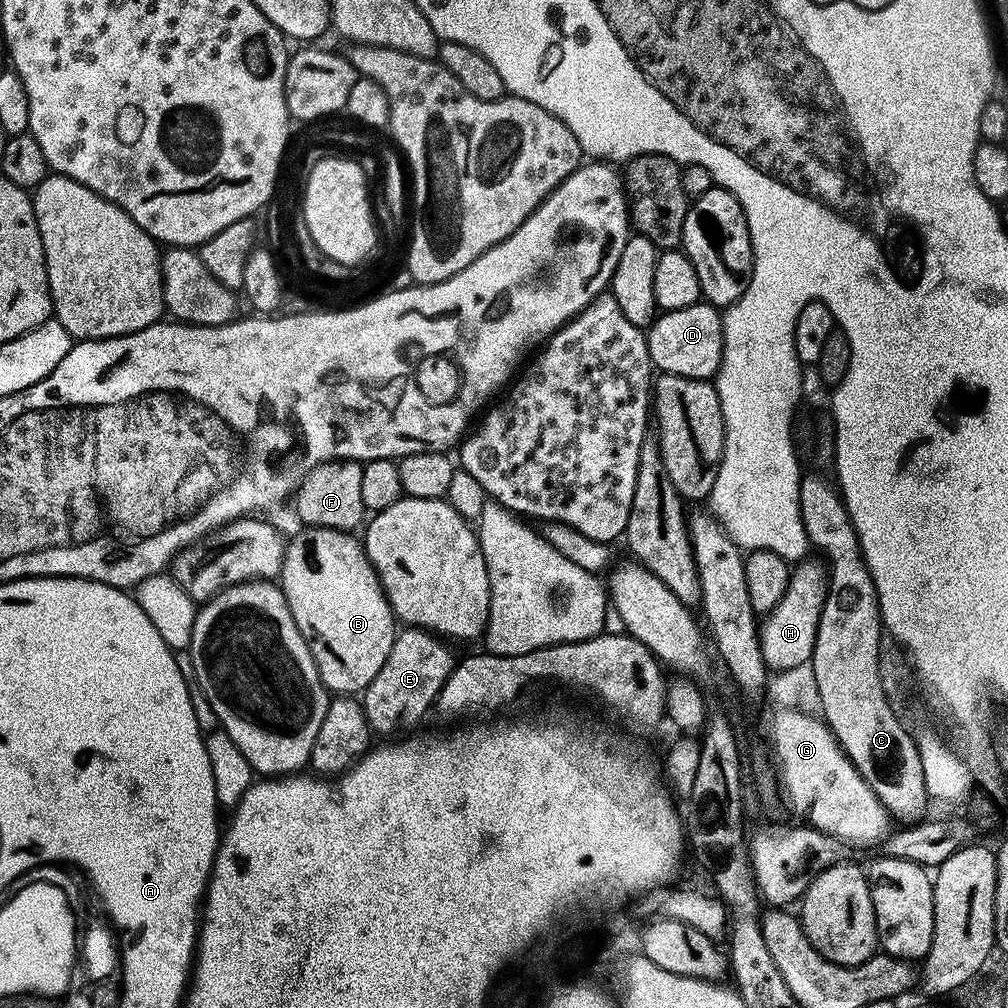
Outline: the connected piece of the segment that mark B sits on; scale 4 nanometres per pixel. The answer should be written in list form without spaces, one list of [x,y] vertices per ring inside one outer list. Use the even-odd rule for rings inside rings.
[[[307,526],[299,530],[301,532],[293,540],[291,537],[287,541],[278,577],[288,609],[290,614],[294,614],[294,622],[298,622],[298,630],[302,630],[302,638],[306,638],[306,646],[310,646],[310,654],[314,654],[314,666],[318,668],[318,674],[329,693],[363,693],[364,688],[374,682],[374,674],[382,670],[382,662],[386,662],[390,646],[394,646],[398,621],[388,605],[376,567],[370,562],[363,543],[357,537],[355,540],[352,532]]]

